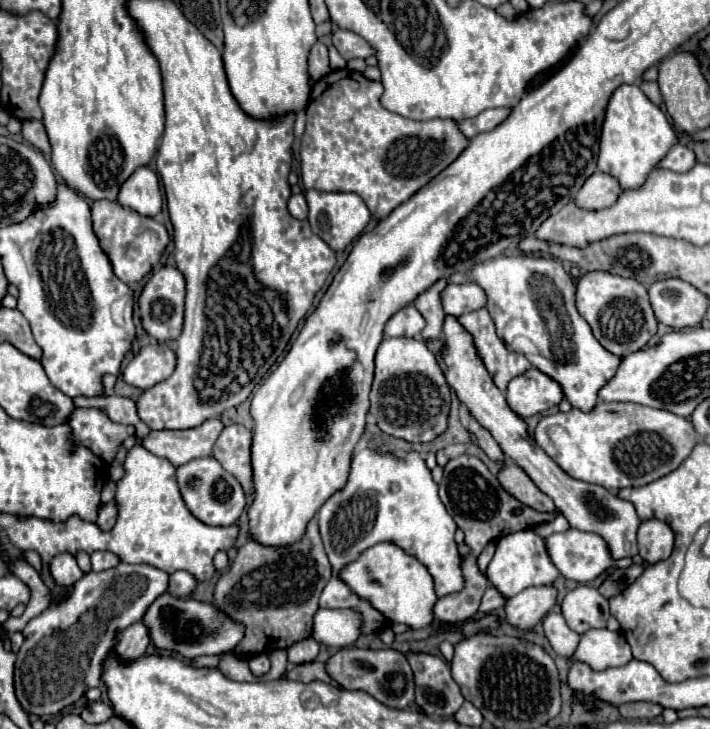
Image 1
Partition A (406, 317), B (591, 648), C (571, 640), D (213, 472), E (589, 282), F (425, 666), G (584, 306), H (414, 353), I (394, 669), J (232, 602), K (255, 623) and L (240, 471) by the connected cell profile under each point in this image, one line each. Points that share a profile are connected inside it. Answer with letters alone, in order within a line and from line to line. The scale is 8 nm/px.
A
B
C
D
E G
F
H
I
J K
L

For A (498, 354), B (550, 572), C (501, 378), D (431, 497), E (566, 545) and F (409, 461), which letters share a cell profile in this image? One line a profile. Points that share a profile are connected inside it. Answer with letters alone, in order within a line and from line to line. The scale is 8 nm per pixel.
A C
B
D F
E

